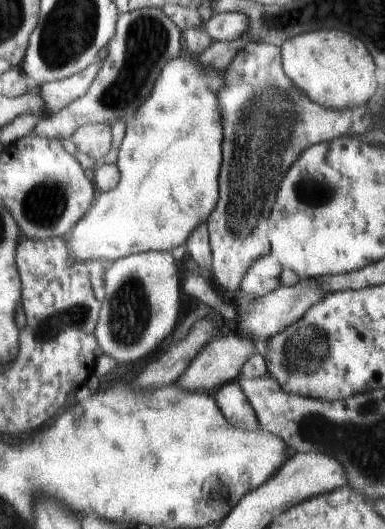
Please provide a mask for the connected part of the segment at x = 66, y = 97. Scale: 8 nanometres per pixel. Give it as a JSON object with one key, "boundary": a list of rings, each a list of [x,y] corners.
{"boundary":[[[104,54],[97,57],[90,65],[73,76],[51,81],[40,86],[40,96],[43,97],[46,114],[59,112],[64,106],[70,105],[74,100],[83,96],[89,88],[91,81],[100,69]]]}

